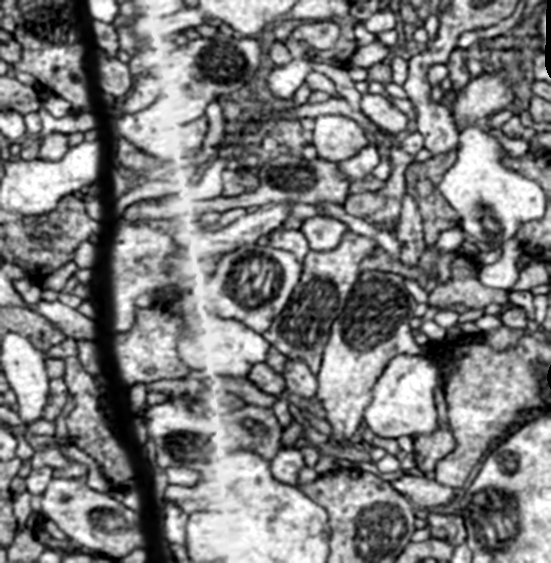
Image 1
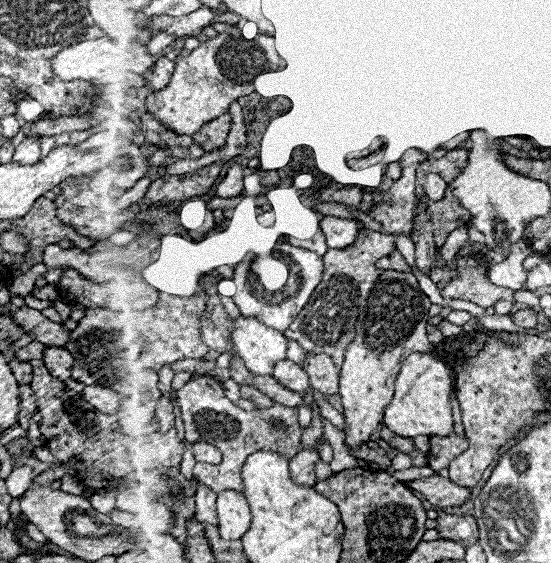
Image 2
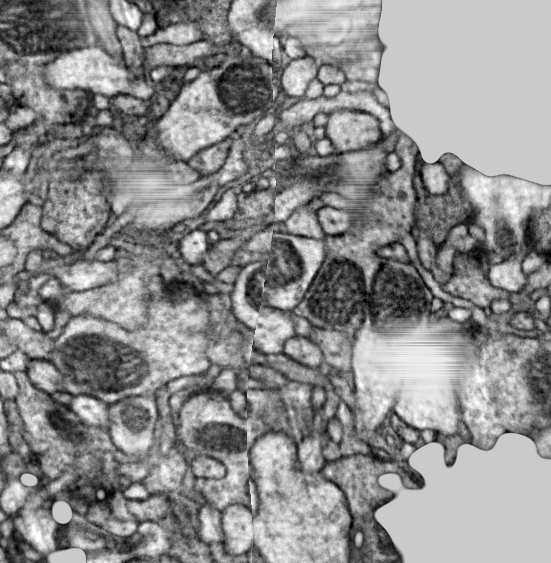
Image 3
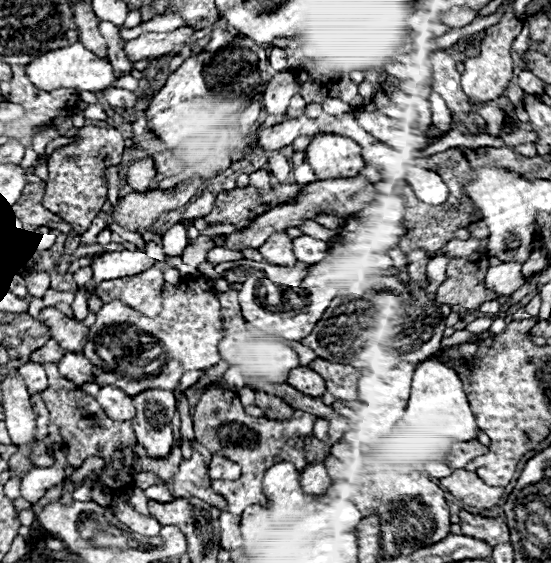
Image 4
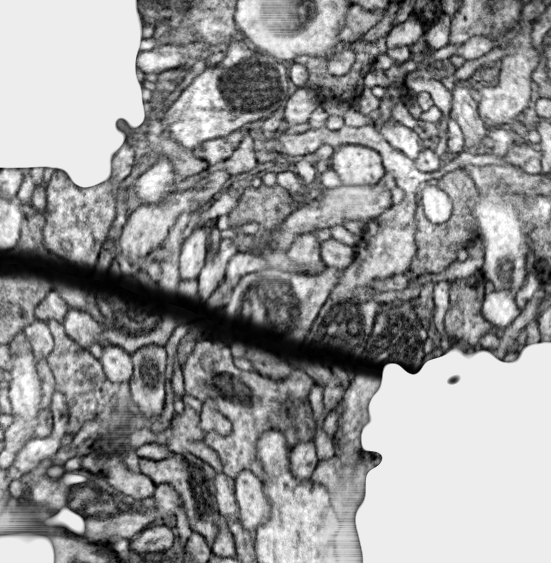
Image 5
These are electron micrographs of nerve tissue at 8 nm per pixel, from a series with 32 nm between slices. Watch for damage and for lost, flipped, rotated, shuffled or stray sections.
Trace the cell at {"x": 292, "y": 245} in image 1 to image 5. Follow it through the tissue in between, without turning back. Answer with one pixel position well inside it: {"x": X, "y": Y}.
{"x": 305, "y": 251}

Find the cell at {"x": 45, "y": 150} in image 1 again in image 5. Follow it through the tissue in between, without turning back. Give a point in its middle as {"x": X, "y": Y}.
{"x": 8, "y": 182}

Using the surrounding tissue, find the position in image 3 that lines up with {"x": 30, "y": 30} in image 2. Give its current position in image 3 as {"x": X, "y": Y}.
{"x": 29, "y": 36}

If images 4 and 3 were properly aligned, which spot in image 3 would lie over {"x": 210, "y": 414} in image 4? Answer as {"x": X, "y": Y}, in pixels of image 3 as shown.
{"x": 196, "y": 417}

